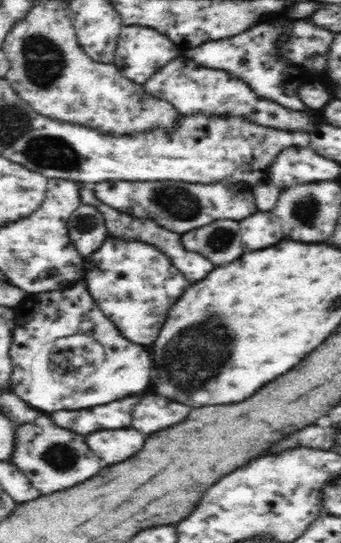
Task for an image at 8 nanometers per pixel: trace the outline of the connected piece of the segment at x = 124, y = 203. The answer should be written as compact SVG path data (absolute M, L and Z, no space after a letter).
M103 181L94 183L92 191L106 206L111 206L121 214L131 215L133 219L156 222L173 232L189 232L201 228L209 222L231 218L243 220L257 212L255 198L245 182L215 182L215 184L189 184L181 181Z

